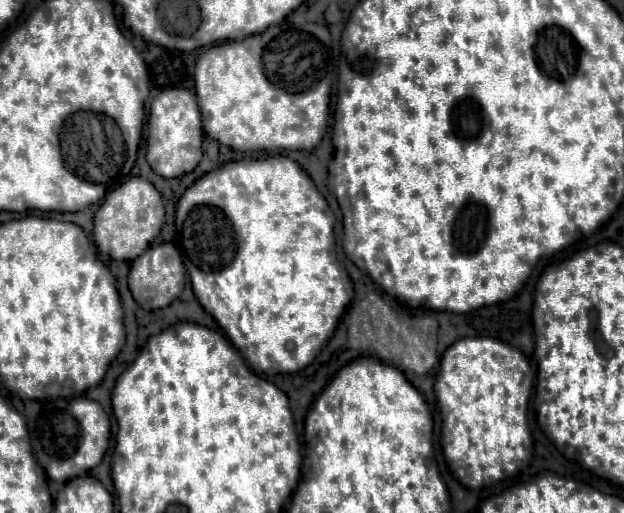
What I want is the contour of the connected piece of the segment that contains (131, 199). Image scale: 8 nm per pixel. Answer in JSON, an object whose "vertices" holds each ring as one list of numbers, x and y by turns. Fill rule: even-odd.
{"vertices":[[134,176,116,190,108,192,102,206,94,214,94,242,100,250,100,260,132,260,144,254,150,242,164,226,164,204,160,192,144,178]]}

